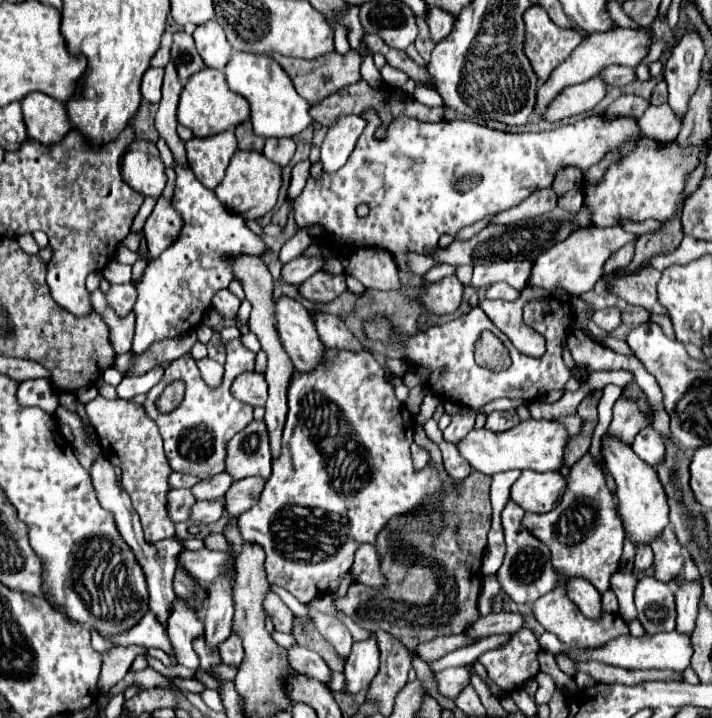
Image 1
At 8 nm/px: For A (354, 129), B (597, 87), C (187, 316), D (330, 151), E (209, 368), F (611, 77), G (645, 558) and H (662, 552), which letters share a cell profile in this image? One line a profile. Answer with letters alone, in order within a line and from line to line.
A D
B
C
E
F
G
H

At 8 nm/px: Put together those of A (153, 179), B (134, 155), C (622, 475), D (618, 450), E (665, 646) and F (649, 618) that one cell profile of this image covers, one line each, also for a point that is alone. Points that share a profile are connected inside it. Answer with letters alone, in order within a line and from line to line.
A B
C D
E
F

